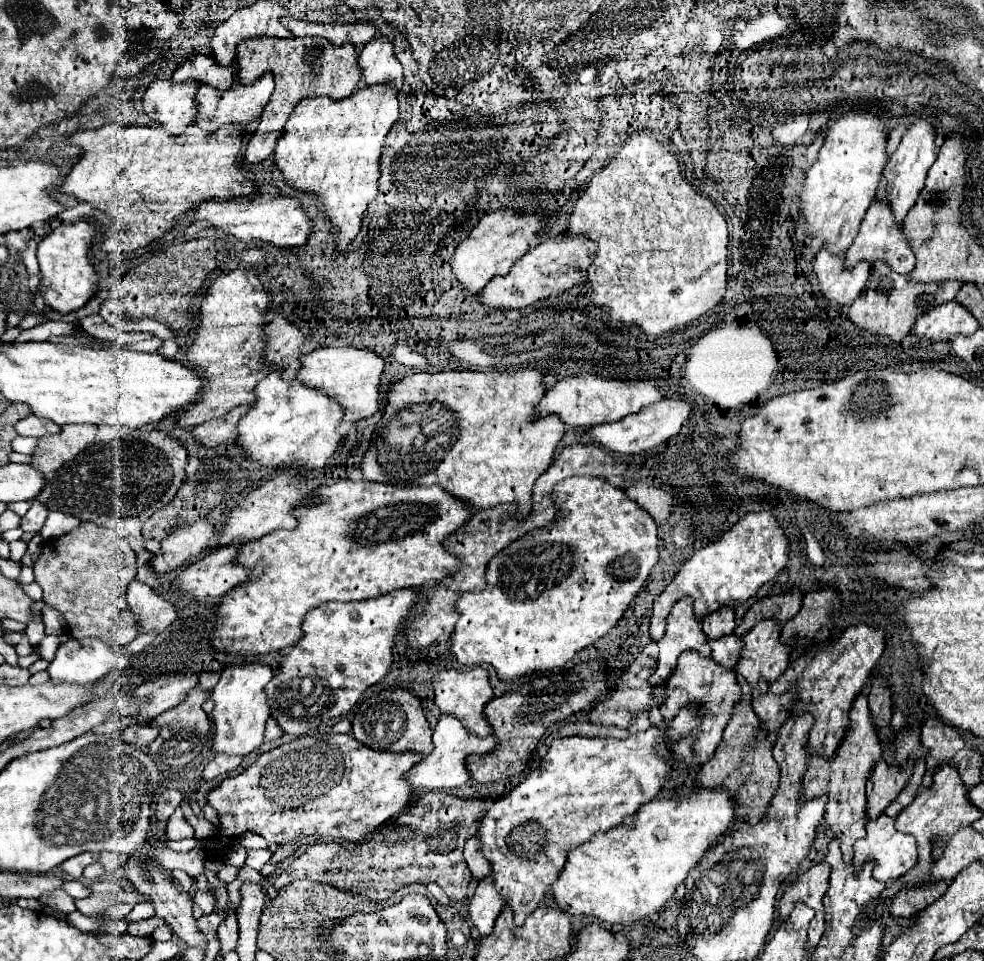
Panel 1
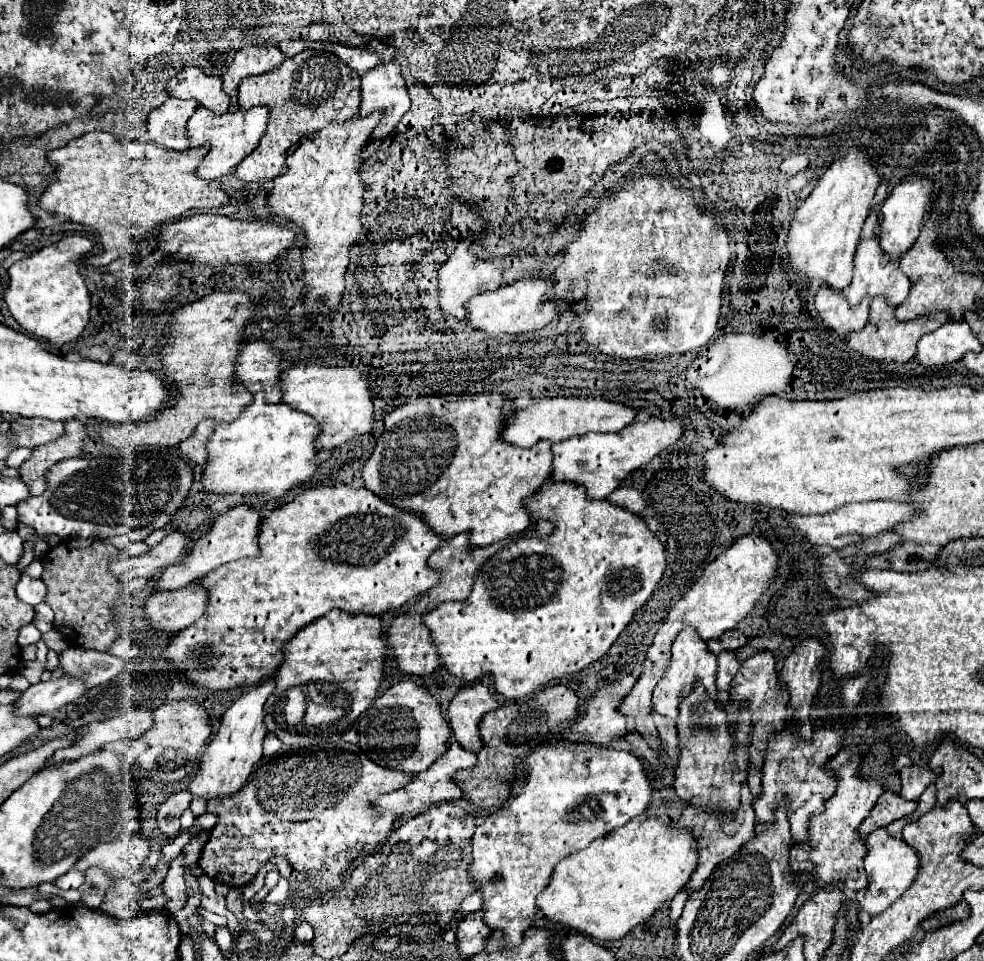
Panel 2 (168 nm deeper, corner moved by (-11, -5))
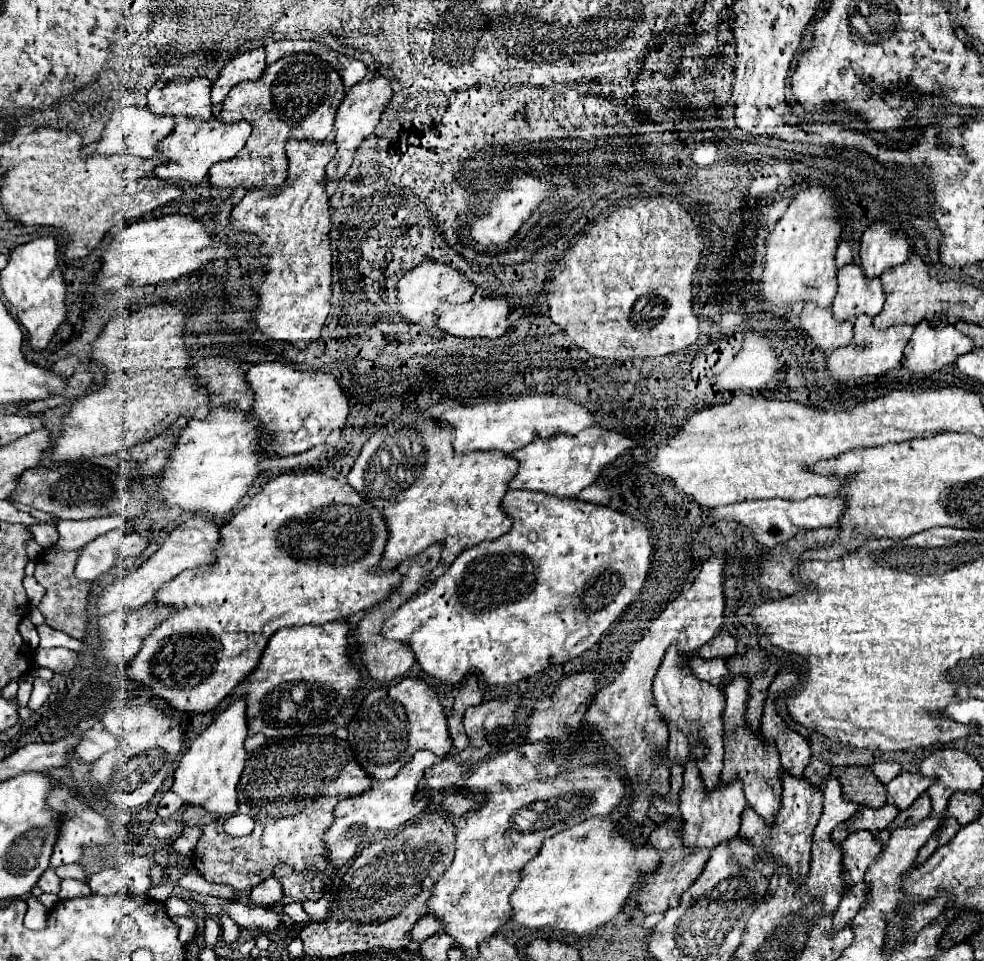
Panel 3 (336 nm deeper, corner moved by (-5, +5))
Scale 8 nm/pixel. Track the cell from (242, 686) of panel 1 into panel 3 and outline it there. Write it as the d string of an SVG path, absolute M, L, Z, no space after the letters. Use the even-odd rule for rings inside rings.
M234 701L224 713L220 713L214 723L208 725L188 747L184 757L180 759L174 771L174 785L172 791L186 803L198 805L208 813L230 817L238 811L238 795L236 785L246 765L246 749L244 741L248 737L246 725L246 703Z

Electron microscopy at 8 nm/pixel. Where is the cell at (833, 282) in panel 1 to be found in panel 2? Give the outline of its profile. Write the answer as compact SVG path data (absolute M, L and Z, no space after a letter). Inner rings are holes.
M820 287L814 305L822 315L822 321L842 335L862 329L868 321L870 299L862 299L858 307L850 307L844 291L832 291L832 287Z

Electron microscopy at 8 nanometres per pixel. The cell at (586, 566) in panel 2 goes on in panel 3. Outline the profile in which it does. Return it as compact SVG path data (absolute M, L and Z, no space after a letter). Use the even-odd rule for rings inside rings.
M508 491L500 507L510 517L512 529L492 543L480 543L460 553L426 593L406 601L382 625L382 635L392 641L404 641L414 651L422 671L440 683L454 685L470 669L478 669L488 685L510 685L550 665L578 657L596 645L602 633L620 617L648 575L650 535L640 521L628 515L536 491Z

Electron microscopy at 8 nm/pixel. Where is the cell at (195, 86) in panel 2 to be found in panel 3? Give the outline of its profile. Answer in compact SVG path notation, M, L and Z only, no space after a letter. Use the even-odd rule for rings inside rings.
M204 77L196 79L176 79L164 83L162 87L152 87L148 91L146 107L156 115L168 117L186 117L208 121L212 117L210 103L212 83Z

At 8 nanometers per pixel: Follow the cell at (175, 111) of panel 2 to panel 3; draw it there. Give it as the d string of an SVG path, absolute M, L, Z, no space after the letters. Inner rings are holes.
M118 107L102 131L102 139L96 145L98 155L136 155L150 159L156 153L156 145L174 129L172 117L152 115L146 107Z

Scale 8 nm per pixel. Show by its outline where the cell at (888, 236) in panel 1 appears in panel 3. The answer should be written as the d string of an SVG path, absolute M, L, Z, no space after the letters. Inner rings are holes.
M846 265L838 271L838 293L832 303L836 321L854 321L858 315L876 317L884 305L884 291L878 279L866 279L860 265Z

